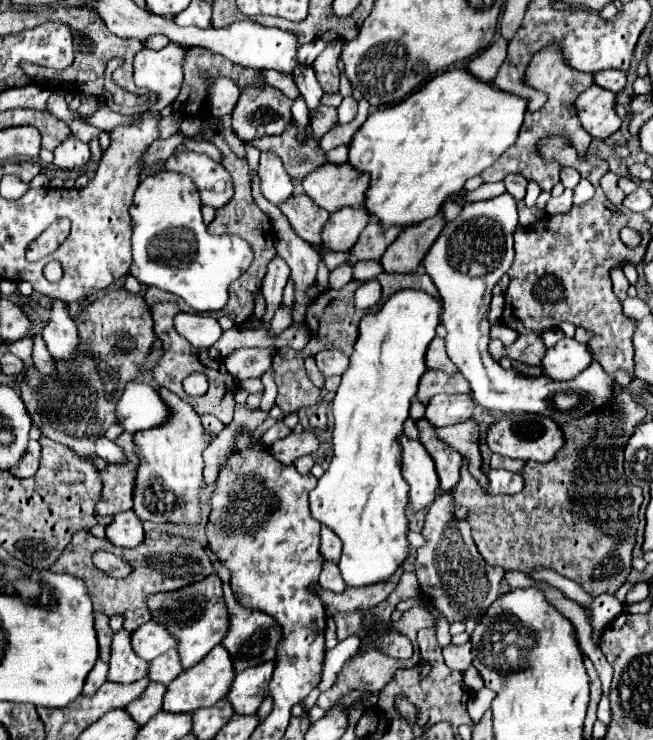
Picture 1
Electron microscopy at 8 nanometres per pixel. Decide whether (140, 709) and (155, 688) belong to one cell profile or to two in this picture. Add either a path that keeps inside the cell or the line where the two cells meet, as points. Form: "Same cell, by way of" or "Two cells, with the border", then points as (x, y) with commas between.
Same cell, by way of (149, 701)

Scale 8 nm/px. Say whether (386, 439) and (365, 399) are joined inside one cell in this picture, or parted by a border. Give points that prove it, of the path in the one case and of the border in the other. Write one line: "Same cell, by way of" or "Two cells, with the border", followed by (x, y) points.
Same cell, by way of (376, 420)

